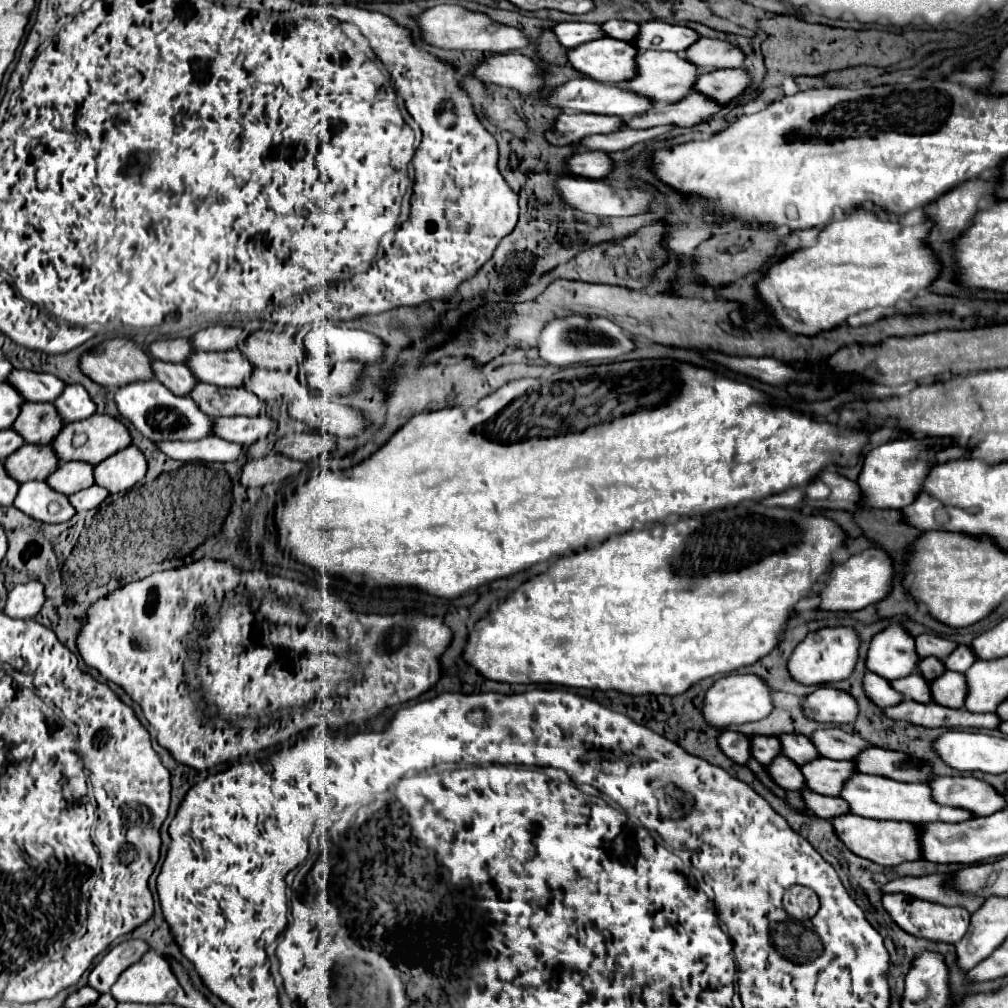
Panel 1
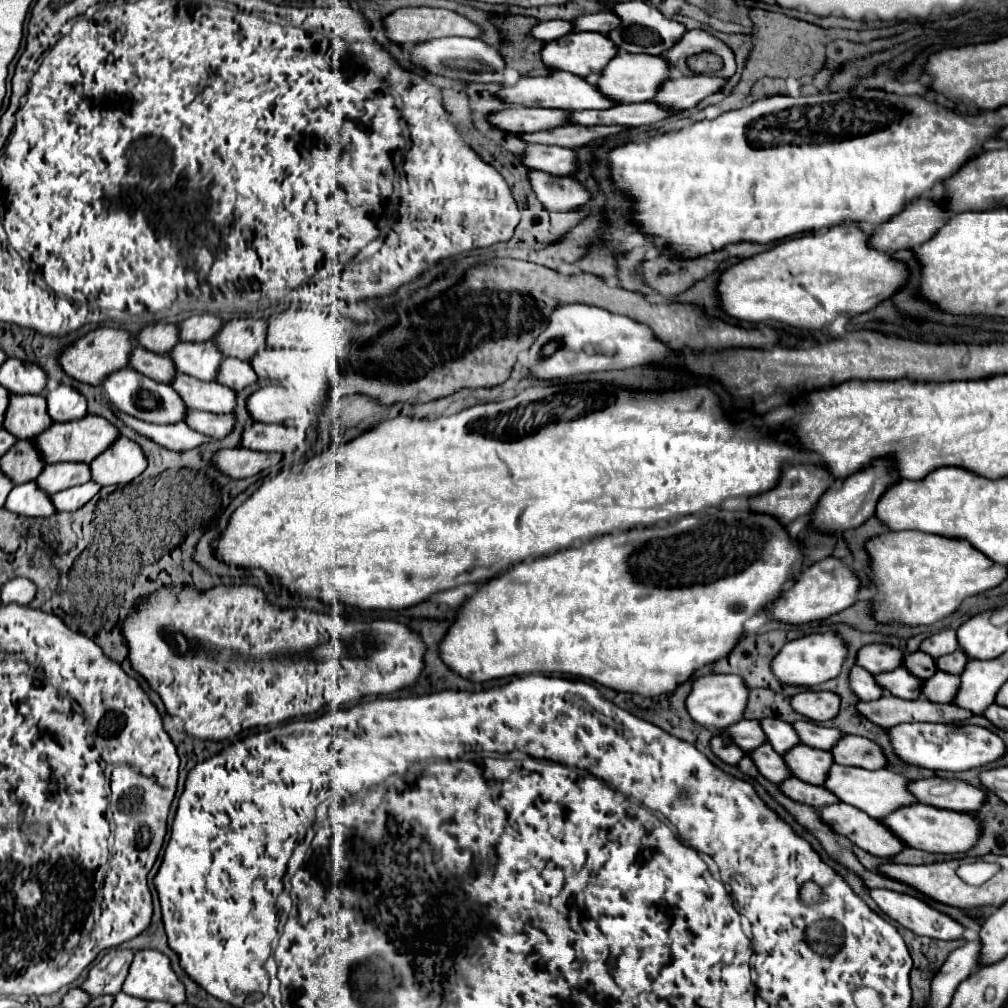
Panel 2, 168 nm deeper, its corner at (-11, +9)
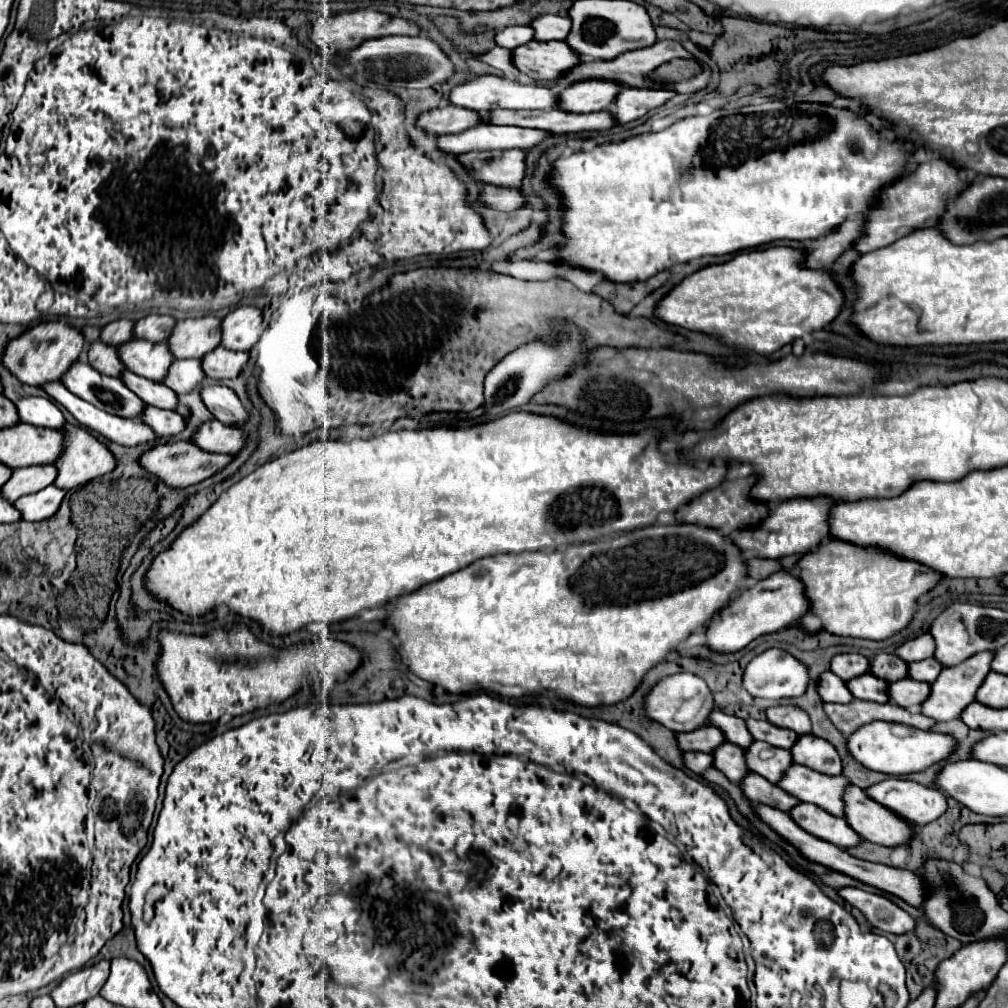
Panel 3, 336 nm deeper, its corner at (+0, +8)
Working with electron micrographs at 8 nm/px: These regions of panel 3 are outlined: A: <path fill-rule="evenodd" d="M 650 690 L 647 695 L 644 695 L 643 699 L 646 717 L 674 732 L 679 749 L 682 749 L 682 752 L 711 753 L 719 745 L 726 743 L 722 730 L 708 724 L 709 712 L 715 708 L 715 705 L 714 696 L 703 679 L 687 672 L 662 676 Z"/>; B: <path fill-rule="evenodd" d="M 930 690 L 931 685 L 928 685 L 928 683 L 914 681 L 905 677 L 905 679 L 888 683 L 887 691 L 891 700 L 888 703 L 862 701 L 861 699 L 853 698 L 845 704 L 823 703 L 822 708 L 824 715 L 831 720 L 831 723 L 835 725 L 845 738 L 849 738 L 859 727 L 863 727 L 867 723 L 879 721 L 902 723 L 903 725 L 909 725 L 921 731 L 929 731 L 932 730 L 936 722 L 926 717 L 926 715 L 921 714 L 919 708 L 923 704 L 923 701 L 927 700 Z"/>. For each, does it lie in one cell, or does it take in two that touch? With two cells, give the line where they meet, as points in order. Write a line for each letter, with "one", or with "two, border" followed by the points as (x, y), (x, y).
A: two, border (707, 724), (701, 724), (693, 730), (675, 733)
B: two, border (891, 701), (907, 709), (918, 710)

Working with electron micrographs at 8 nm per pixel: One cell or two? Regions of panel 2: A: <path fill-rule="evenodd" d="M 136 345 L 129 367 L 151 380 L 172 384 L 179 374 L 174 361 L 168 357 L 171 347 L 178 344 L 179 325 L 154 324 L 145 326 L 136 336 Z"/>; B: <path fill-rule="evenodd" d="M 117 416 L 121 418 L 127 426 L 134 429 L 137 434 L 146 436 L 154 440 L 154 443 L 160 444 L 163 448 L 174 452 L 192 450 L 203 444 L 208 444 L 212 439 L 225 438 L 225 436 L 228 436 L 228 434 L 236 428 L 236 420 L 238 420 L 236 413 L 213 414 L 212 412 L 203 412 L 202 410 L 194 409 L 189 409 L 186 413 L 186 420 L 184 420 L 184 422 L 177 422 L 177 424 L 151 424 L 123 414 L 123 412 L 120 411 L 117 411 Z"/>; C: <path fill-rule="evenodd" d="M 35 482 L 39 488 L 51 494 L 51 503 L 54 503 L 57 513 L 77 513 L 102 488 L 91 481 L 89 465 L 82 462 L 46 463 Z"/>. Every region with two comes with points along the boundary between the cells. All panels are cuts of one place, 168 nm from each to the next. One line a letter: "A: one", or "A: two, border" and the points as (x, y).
A: two, border (136, 344), (149, 351), (167, 355)
B: two, border (183, 422), (194, 430), (207, 434), (212, 438)
C: two, border (90, 481), (61, 489), (51, 495)

